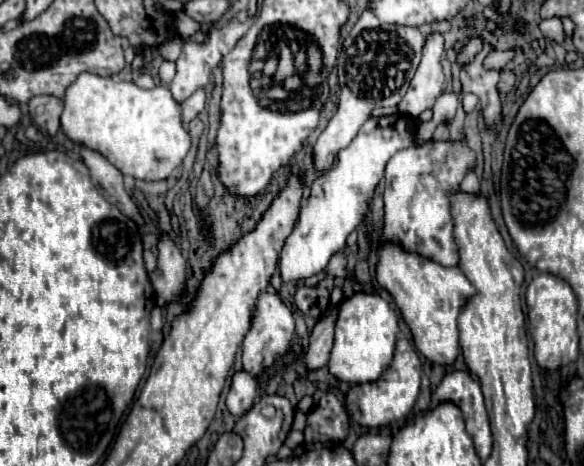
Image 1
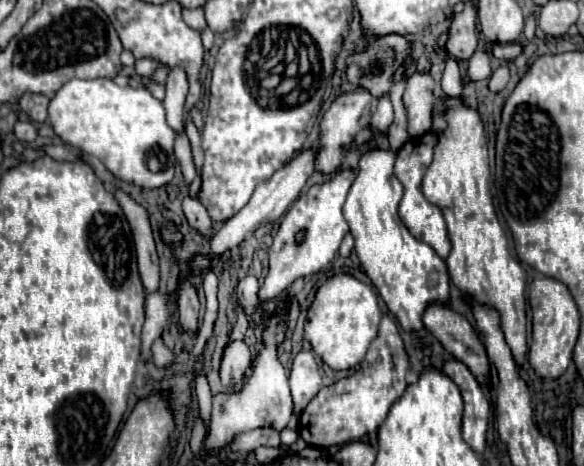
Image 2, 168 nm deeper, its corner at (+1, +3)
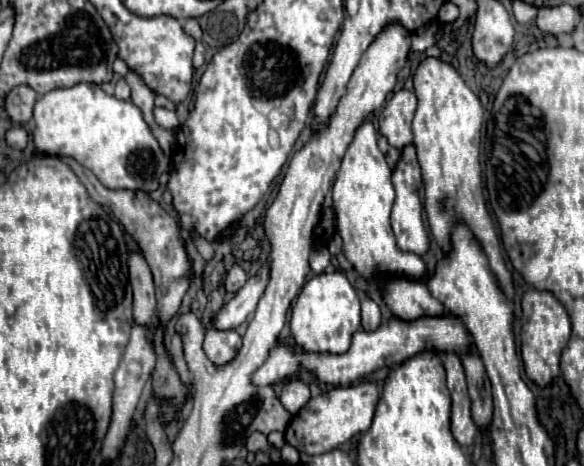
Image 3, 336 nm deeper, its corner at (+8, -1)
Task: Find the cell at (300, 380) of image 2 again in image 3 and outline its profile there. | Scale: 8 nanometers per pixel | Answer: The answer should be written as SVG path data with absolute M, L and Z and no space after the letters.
M300 378L288 380L280 392L280 402L290 414L296 414L308 400L310 400L310 388Z

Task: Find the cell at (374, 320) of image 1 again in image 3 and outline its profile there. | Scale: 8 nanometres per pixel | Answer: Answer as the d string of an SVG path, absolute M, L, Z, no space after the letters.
M322 272L304 284L290 320L290 330L298 346L316 354L344 354L352 344L354 332L360 328L360 298L344 274Z

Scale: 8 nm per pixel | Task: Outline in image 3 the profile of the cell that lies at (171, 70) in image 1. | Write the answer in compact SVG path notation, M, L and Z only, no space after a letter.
M158 106L154 108L154 120L156 120L158 126L162 126L162 128L166 128L166 130L178 128L178 118L176 118L176 114L170 112L170 110L158 108Z

